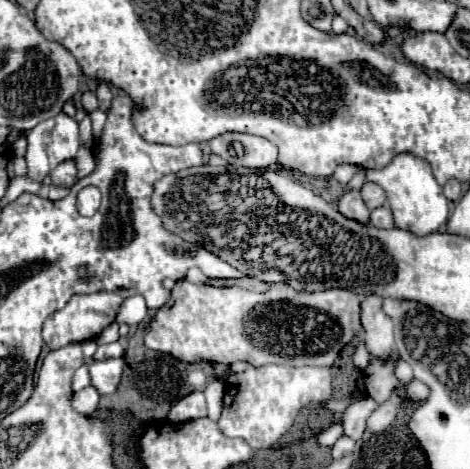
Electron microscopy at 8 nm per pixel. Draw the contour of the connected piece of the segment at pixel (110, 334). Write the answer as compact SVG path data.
M111 323L109 327L105 327L99 335L97 335L97 343L111 343L111 341L117 341L119 339L119 325L117 323Z

